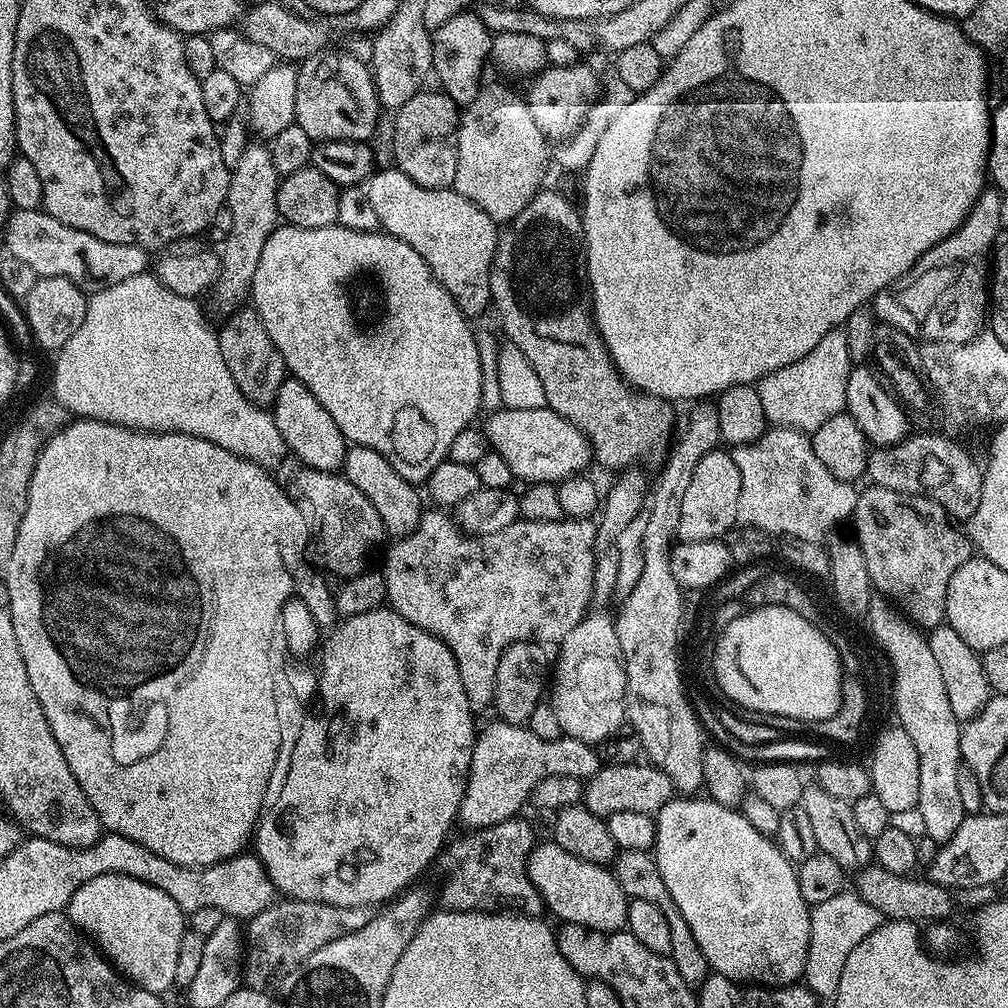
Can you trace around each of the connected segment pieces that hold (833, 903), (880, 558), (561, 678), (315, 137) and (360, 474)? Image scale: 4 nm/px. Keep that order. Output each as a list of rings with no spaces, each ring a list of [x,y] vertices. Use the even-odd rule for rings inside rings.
[[[852,890],[842,891],[827,902],[815,905],[810,915],[810,942],[802,980],[817,998],[832,998],[838,990],[838,982],[842,982],[842,966],[846,966],[846,958],[850,958],[854,946],[858,946],[862,938],[880,928],[882,917],[878,910],[874,910],[874,906],[870,906]]]
[[[868,486],[868,489],[861,491],[856,498],[856,508],[852,511],[850,517],[850,524],[856,527],[856,533],[854,533],[854,539],[857,544],[860,545],[862,550],[862,558],[866,558],[866,568],[872,579],[873,589],[877,593],[883,594],[896,608],[908,617],[921,630],[931,630],[937,628],[938,625],[945,623],[946,620],[946,594],[948,593],[948,587],[950,586],[950,580],[954,578],[954,570],[958,570],[958,566],[962,566],[967,560],[973,559],[974,545],[967,535],[963,531],[960,532],[957,525],[954,523],[948,511],[942,507],[938,502],[933,500],[927,500],[925,496],[907,496],[902,494],[898,490],[890,490],[889,488],[878,488],[875,486]]]
[[[607,609],[589,611],[558,645],[548,703],[564,735],[596,746],[619,731],[626,720],[626,676],[615,625]]]
[[[325,50],[299,65],[296,73],[296,124],[310,134],[313,142],[322,140],[371,141],[382,109],[372,81],[372,70],[348,52]]]
[[[361,444],[349,447],[342,474],[350,483],[358,486],[358,490],[362,490],[366,498],[370,498],[374,510],[378,510],[378,518],[382,518],[385,533],[389,537],[401,538],[415,532],[422,511],[420,496],[416,493],[419,492],[417,485],[402,478],[402,474],[398,474],[398,470],[394,470],[394,466],[390,466],[390,462],[386,462],[386,458],[378,454],[378,450],[370,450]]]

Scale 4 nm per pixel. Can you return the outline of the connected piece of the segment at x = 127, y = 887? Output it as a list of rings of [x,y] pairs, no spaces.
[[[102,874],[98,878],[90,878],[90,882],[74,890],[74,898],[70,898],[66,915],[74,927],[94,941],[95,947],[107,957],[112,967],[137,988],[164,994],[168,987],[176,984],[174,973],[178,966],[178,946],[182,946],[186,931],[186,914],[180,909],[178,902],[170,898],[170,894],[162,894],[162,890],[138,878],[122,874]]]

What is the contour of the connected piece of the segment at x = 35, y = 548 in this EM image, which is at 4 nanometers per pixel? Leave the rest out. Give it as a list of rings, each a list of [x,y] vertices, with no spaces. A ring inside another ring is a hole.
[[[76,418],[50,437],[47,444],[41,449],[37,464],[34,466],[33,477],[30,478],[29,500],[26,502],[26,510],[22,515],[21,525],[18,526],[13,554],[10,555],[7,572],[9,588],[7,609],[12,613],[14,638],[18,638],[18,650],[22,650],[22,662],[26,662],[26,674],[30,674],[30,686],[34,686],[34,698],[38,698],[38,702],[42,706],[42,714],[46,714],[46,722],[50,722],[50,730],[66,758],[66,766],[70,766],[70,774],[74,774],[78,786],[82,786],[82,794],[86,794],[90,806],[98,814],[101,825],[108,832],[117,832],[120,836],[125,836],[142,846],[146,846],[146,850],[154,850],[154,854],[187,868],[205,868],[211,864],[229,860],[232,856],[241,855],[247,849],[244,848],[247,844],[249,847],[256,825],[265,811],[261,805],[261,792],[264,790],[268,771],[271,771],[272,759],[278,750],[279,736],[274,730],[272,732],[236,732],[236,726],[238,724],[244,726],[242,722],[248,722],[250,719],[244,718],[244,714],[248,714],[250,708],[246,708],[246,706],[250,706],[250,702],[256,694],[258,694],[258,698],[266,698],[264,704],[258,706],[258,710],[264,710],[264,718],[270,718],[272,715],[272,710],[270,710],[272,706],[268,700],[270,698],[270,686],[267,685],[266,674],[274,665],[272,639],[278,636],[278,625],[281,623],[283,606],[295,593],[297,597],[304,600],[306,606],[313,612],[321,629],[331,629],[338,620],[334,593],[326,590],[323,575],[317,574],[315,576],[311,566],[304,561],[304,547],[307,549],[309,544],[308,521],[304,519],[302,510],[298,510],[298,506],[292,500],[291,495],[277,482],[275,475],[269,469],[260,468],[246,458],[238,458],[238,454],[230,454],[230,450],[222,450],[222,446],[218,446],[214,442],[206,442],[206,438],[194,438],[190,434],[178,434],[177,432],[137,432],[134,428],[118,426],[110,422]],[[230,700],[234,702],[232,712],[234,714],[240,712],[242,718],[232,716],[232,720],[230,720],[230,708],[228,708]]]

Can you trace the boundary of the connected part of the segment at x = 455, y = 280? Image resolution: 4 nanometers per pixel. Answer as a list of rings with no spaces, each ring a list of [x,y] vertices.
[[[395,166],[382,168],[373,171],[366,181],[370,202],[378,214],[380,228],[388,235],[414,246],[414,250],[422,254],[426,266],[430,266],[438,282],[442,282],[442,286],[454,298],[454,302],[463,310],[465,316],[475,318],[482,315],[487,308],[489,311],[492,304],[490,270],[496,249],[497,221],[491,220],[485,212],[474,206],[474,202],[462,198],[462,194],[458,194],[452,188],[418,186],[418,182],[414,182],[414,178],[410,178],[402,169]]]

